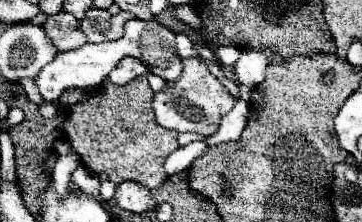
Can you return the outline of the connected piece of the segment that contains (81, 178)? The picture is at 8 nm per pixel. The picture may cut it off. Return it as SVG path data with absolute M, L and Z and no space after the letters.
M80 164L80 166L74 170L72 180L74 180L74 184L76 184L82 192L88 192L90 196L98 198L102 206L106 204L106 202L100 198L100 194L98 194L98 190L100 190L100 180L98 180L98 176L96 176L90 168L86 168L86 166Z

